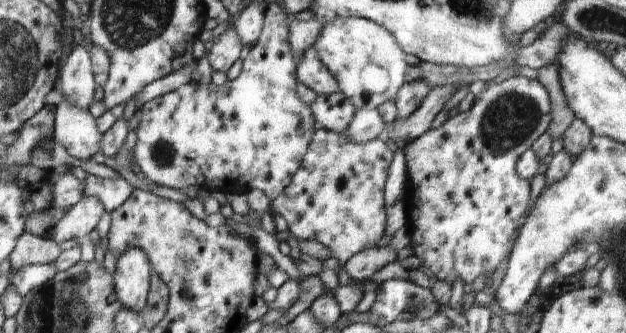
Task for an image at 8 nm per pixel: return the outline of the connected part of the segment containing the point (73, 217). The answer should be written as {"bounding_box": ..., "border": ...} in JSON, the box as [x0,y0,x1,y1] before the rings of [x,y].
{"bounding_box":[47,195,104,245],"border":[[[84,195],[66,210],[58,222],[51,226],[47,231],[48,238],[58,245],[64,240],[92,235],[104,211],[104,205],[99,199]]]}

